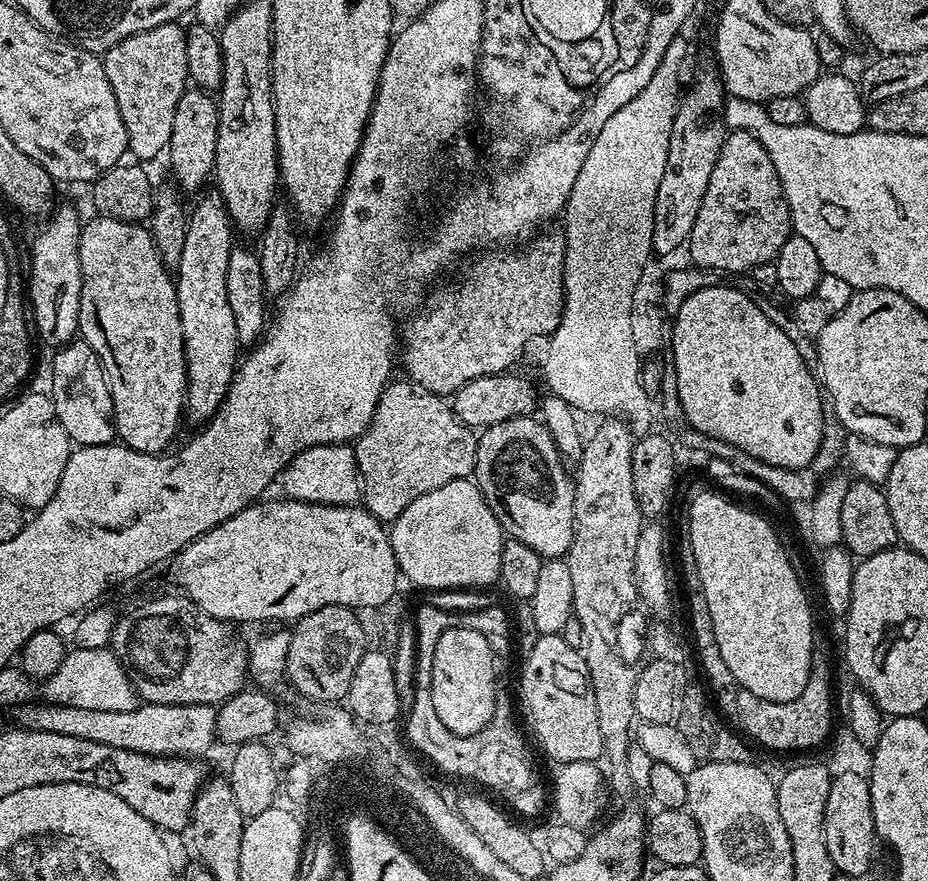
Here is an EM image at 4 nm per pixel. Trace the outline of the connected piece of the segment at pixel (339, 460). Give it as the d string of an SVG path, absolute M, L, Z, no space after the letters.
M346 444L312 446L298 454L282 473L283 495L290 500L330 506L356 506L361 503L360 472L356 468L356 453Z

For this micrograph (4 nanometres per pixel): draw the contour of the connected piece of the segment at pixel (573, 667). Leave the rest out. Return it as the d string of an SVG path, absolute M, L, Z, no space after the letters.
M560 634L554 636L539 635L537 642L534 644L534 648L526 653L523 659L524 669L522 669L520 672L520 702L518 698L518 708L520 704L521 710L528 715L528 724L530 727L532 727L532 736L538 743L540 743L541 750L544 751L550 759L557 760L556 764L560 766L566 763L590 763L599 761L604 754L603 738L602 733L598 728L598 713L594 702L594 690L591 689L591 682L587 674L586 662L583 661L579 651L577 651L575 647L568 645Z

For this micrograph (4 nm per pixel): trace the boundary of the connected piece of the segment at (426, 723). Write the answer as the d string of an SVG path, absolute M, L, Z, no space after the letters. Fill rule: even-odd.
M498 690L495 694L495 714L491 716L490 722L476 734L466 736L456 735L446 729L435 712L420 712L420 716L416 716L416 712L408 710L404 722L404 734L410 746L415 747L442 771L462 778L472 776L478 783L494 790L513 813L536 816L544 804L544 786L530 758L526 742L517 724L513 721L514 716L510 708L510 706L513 708L513 704L512 698L506 698ZM416 724L420 724L420 728L424 728L424 732L420 732L420 736L416 736Z

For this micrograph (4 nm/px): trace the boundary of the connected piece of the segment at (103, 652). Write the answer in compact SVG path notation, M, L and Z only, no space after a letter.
M73 647L63 662L43 681L43 699L50 704L78 706L78 710L134 710L138 697L126 674L121 657L111 647L82 649Z

